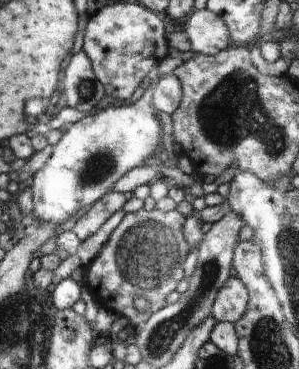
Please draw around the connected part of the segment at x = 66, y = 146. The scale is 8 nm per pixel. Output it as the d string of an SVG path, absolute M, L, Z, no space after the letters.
M173 71L170 73L158 74L157 77L151 80L150 86L143 90L138 98L135 101L132 101L130 105L120 105L120 107L111 106L108 108L104 108L102 111L98 112L93 116L89 116L84 118L75 124L68 125L67 130L65 131L63 137L54 145L54 151L52 156L46 161L46 165L38 170L30 180L27 182L28 186L32 190L33 195L33 210L31 211L31 217L28 219L38 220L42 223L53 223L57 226L60 225L62 222L67 221L80 211L85 205L90 205L91 203L98 202L100 198L103 197L104 194L107 194L111 191L112 186L123 176L126 175L131 169L138 167L138 165L142 165L150 155L154 155L154 149L160 145L160 125L158 125L158 121L154 119L154 113L152 113L152 103L150 103L150 99L153 99L153 92L154 89L162 79L162 77L166 77L166 75L174 74Z

